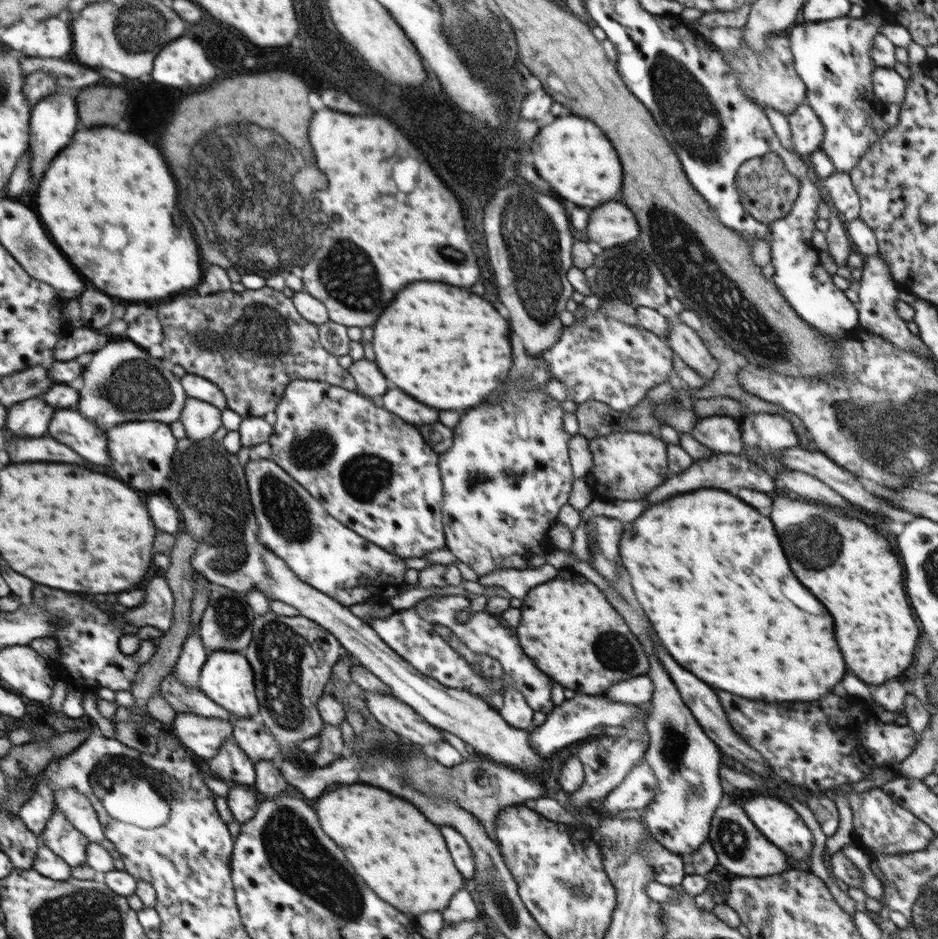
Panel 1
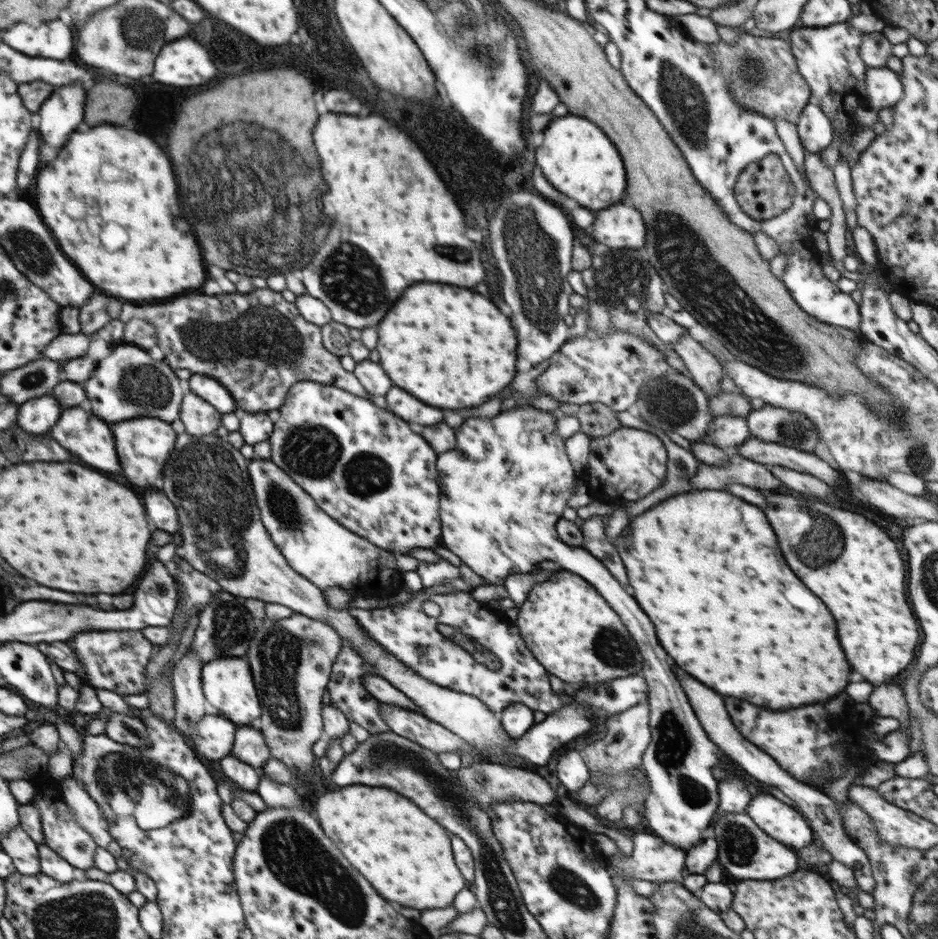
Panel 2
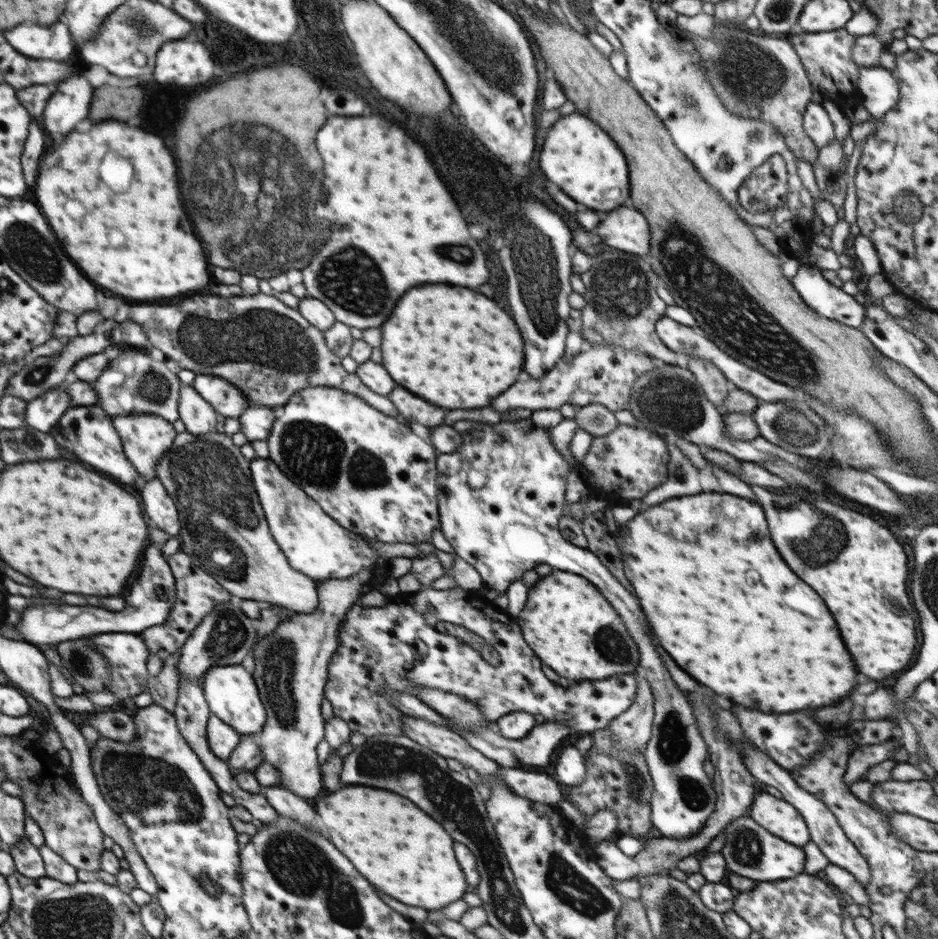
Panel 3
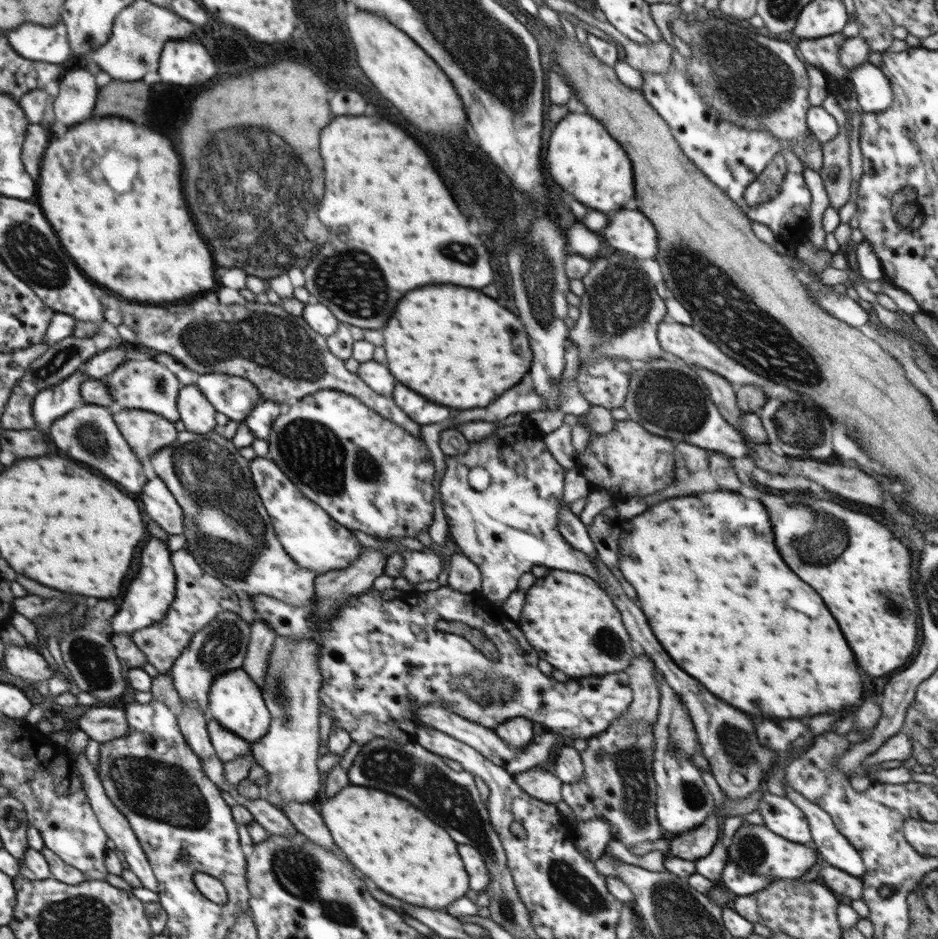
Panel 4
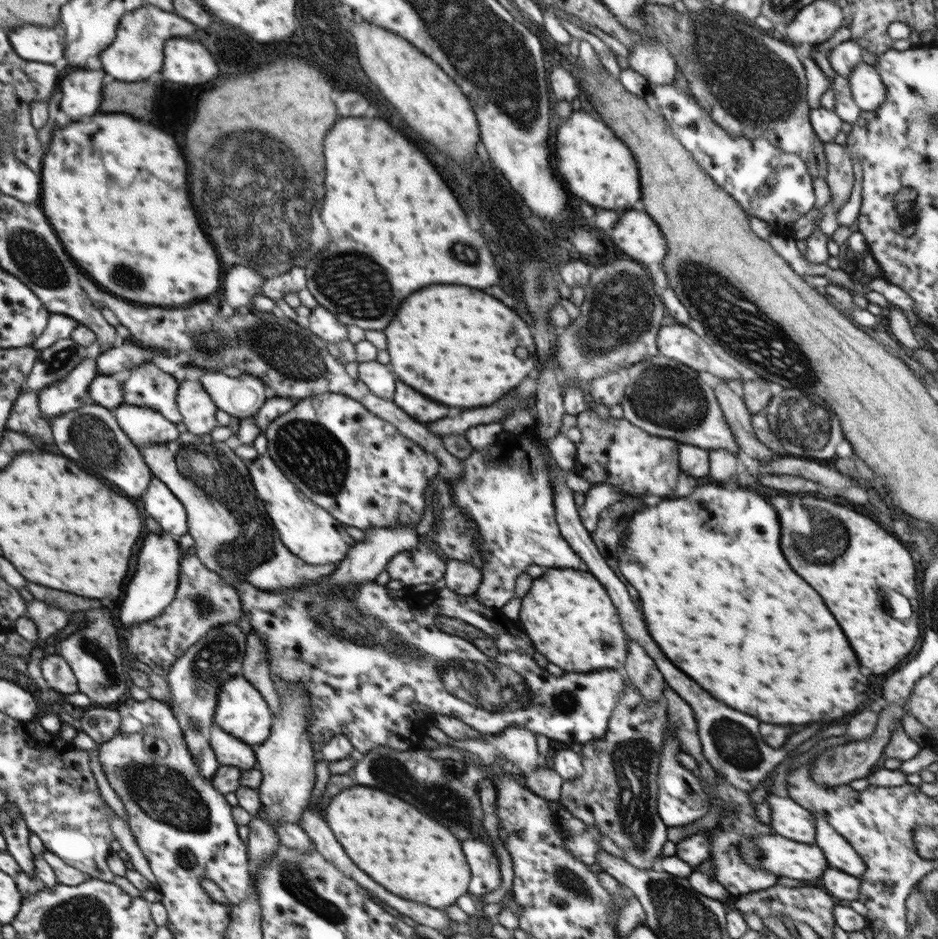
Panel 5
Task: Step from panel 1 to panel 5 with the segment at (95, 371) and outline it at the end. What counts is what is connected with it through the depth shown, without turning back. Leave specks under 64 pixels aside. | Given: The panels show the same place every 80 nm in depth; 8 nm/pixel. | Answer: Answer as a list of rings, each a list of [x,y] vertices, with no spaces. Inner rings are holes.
[[[146,363],[122,375],[123,403],[151,408],[166,420],[178,424],[183,422],[177,407],[179,386],[180,382],[172,374],[162,371],[154,363]]]

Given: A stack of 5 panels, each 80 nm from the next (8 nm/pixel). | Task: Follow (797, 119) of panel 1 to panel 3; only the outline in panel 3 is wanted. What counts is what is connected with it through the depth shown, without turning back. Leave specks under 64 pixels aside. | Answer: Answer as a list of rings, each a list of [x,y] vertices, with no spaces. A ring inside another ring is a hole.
[[[811,102],[807,106],[802,126],[819,149],[828,146],[835,139],[834,124],[821,103]]]

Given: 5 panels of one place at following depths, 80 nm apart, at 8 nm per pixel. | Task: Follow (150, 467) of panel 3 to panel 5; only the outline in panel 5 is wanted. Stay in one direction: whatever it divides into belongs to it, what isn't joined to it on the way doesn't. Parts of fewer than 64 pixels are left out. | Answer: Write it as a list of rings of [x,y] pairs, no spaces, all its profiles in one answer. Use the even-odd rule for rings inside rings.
[[[122,404],[113,413],[120,428],[138,448],[140,445],[168,443],[179,438],[177,424],[151,408]]]

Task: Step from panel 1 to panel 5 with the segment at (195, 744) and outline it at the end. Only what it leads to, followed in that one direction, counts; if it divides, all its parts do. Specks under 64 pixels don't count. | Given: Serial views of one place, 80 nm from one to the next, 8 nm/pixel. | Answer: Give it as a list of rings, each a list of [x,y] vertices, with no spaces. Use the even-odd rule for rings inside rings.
[[[213,723],[207,733],[212,750],[221,765],[237,766],[242,771],[257,766],[255,752],[245,742],[224,732],[216,723]]]

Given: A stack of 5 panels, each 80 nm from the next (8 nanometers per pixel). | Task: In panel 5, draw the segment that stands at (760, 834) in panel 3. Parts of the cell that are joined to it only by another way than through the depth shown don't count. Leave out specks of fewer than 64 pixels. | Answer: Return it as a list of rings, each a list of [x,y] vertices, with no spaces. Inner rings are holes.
[[[762,835],[752,839],[742,839],[741,859],[744,864],[750,864],[752,868],[762,868],[766,872],[780,878],[792,878],[794,880],[806,881],[808,884],[819,885],[822,873],[829,868],[824,852],[816,845],[808,845],[794,840],[788,840],[784,836]]]

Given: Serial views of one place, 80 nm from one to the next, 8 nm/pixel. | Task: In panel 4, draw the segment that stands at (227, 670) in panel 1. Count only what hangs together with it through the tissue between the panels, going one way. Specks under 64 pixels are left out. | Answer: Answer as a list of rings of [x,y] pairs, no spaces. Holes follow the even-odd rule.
[[[236,668],[219,674],[213,680],[208,696],[209,717],[218,720],[230,732],[252,743],[260,740],[268,732],[271,723],[270,711],[263,699],[261,688],[244,672],[244,669]]]

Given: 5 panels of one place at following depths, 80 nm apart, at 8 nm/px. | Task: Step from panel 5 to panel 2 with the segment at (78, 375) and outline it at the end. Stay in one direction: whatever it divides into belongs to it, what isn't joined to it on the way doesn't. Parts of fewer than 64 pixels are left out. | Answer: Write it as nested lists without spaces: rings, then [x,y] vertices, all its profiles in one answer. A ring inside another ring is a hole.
[[[46,394],[19,405],[15,426],[32,434],[44,434],[56,424],[63,410],[64,406],[54,400],[51,394]]]

